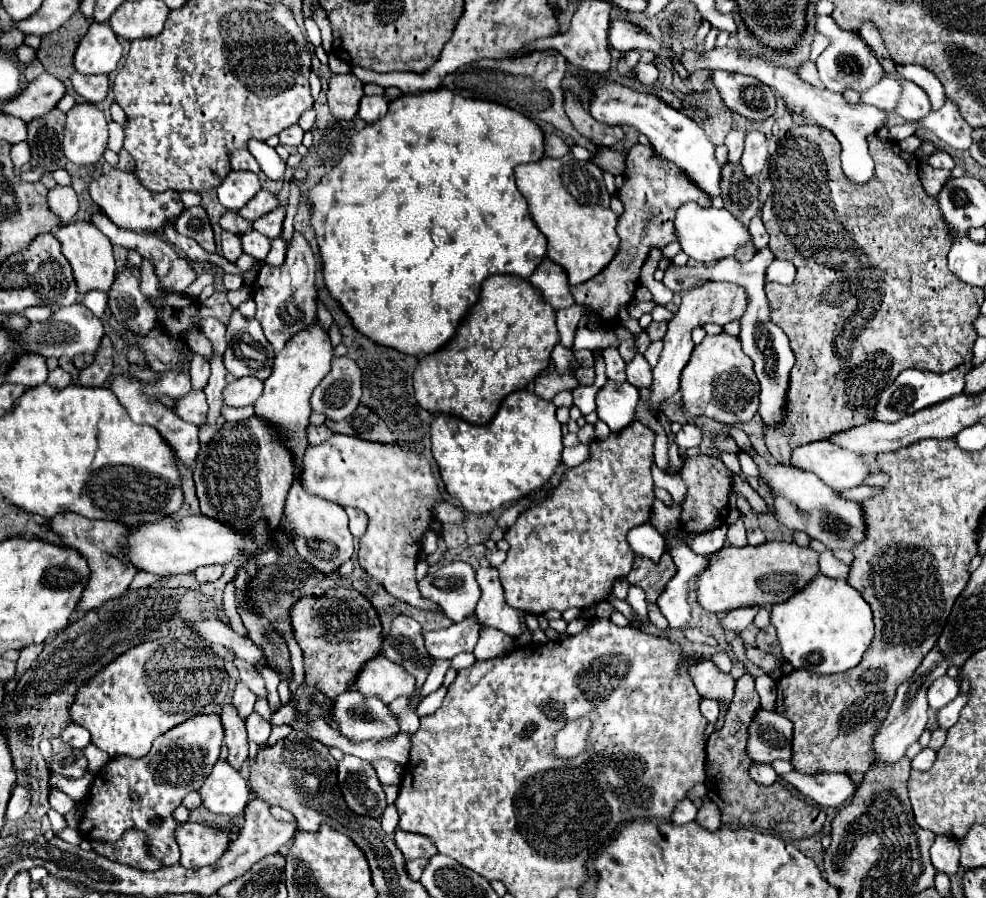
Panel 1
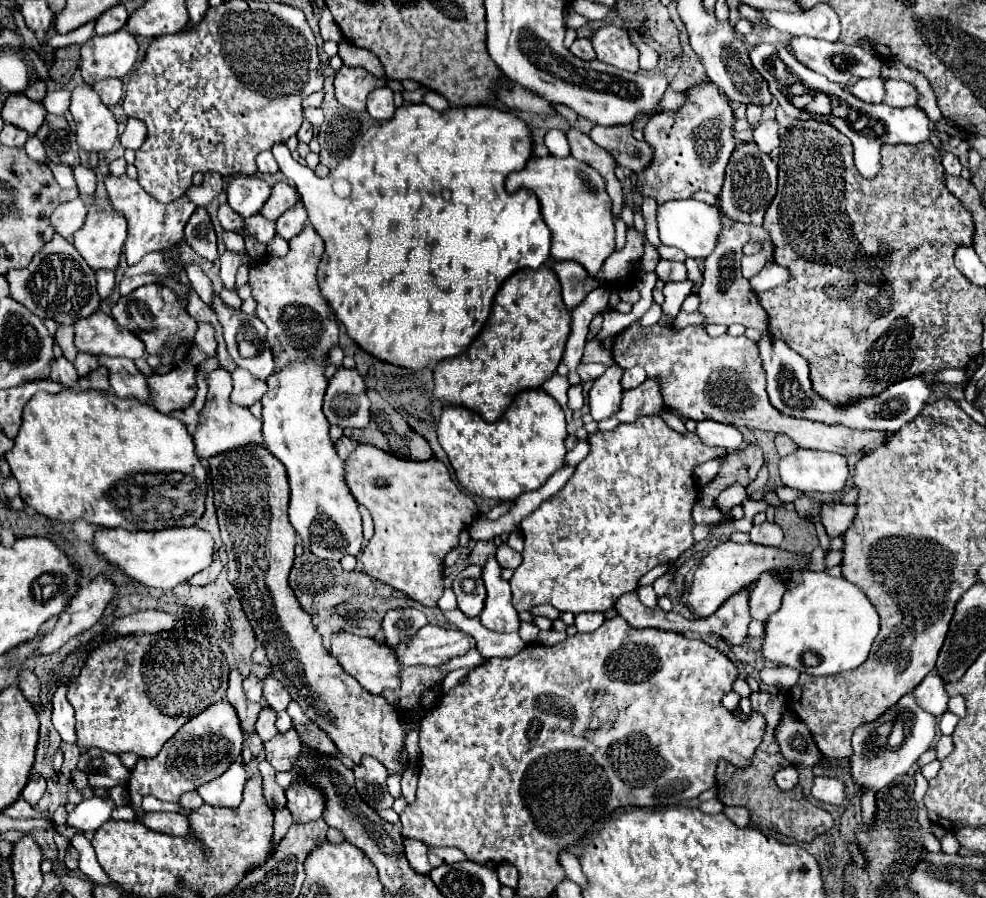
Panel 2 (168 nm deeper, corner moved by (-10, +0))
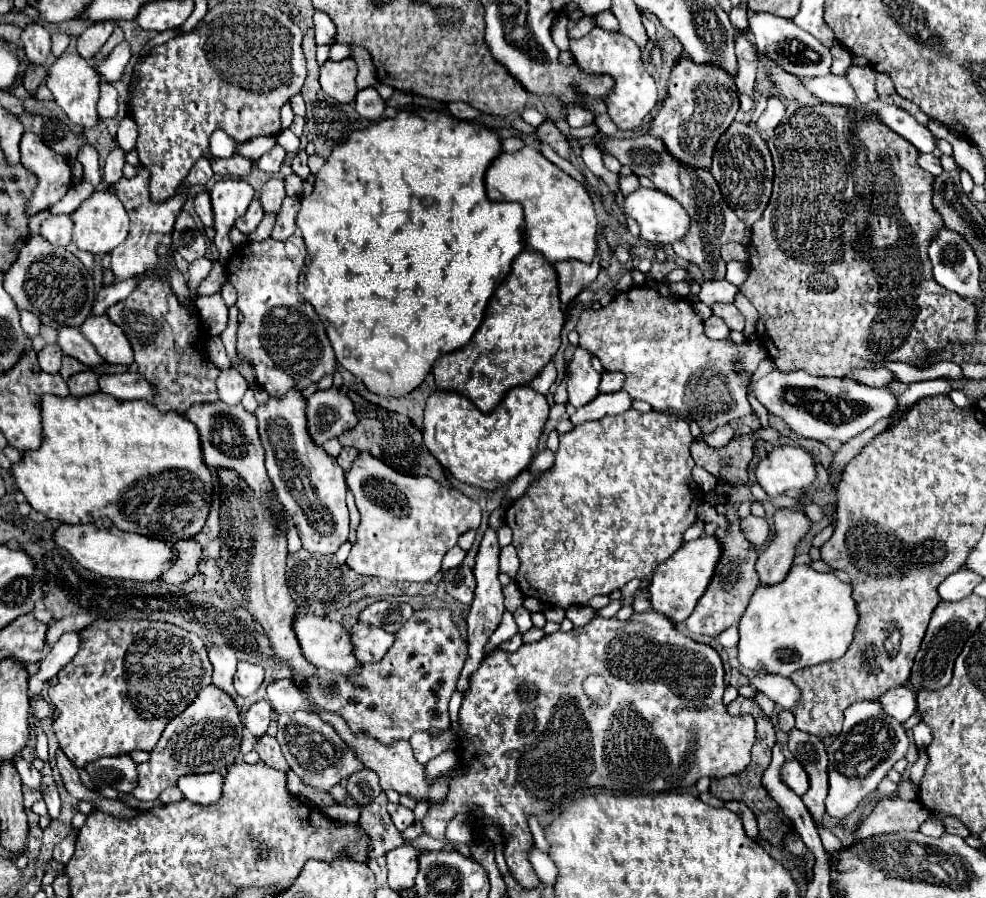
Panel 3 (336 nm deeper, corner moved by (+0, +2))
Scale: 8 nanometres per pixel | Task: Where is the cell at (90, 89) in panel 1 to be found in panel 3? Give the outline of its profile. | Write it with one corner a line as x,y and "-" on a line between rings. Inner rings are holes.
101,82
101,98
97,104
97,112
101,118
117,114
117,90
109,82

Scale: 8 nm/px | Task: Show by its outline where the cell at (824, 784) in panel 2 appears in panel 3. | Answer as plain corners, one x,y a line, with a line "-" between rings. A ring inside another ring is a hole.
787,760
781,768
781,778
783,782
799,796
803,796
809,790
809,778
807,772
803,770
801,764
795,764
795,760

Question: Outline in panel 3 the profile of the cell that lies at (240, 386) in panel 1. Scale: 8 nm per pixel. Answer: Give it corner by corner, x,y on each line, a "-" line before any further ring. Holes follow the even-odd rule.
233,368
221,370
221,376
217,378
217,392
225,404
231,404
231,406
239,404
247,390
249,390
249,384
237,370

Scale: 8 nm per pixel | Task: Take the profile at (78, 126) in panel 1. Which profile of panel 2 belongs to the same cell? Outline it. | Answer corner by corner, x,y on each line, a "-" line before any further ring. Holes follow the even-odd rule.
81,84
71,92
69,112
73,114
81,148
105,152
115,144
119,136
117,120
89,84

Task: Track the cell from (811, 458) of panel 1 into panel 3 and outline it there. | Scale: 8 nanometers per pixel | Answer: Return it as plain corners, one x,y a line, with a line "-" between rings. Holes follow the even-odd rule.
777,446
757,464
755,476
769,496
779,496
785,490
809,488
817,480
817,464
799,446

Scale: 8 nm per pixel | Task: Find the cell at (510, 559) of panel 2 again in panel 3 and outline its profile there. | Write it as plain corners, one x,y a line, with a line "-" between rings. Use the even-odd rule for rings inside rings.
503,546
501,554
499,554
499,570
509,574
511,578
515,576
515,572
519,570
519,558
513,546

